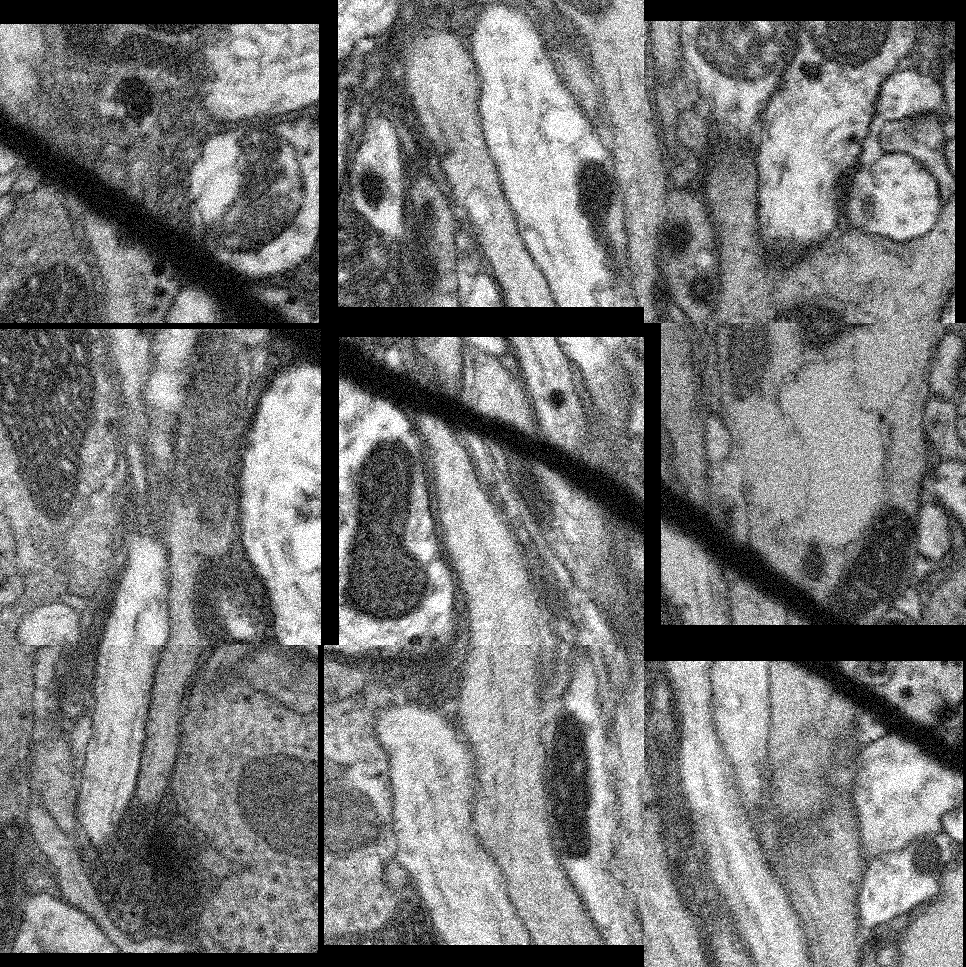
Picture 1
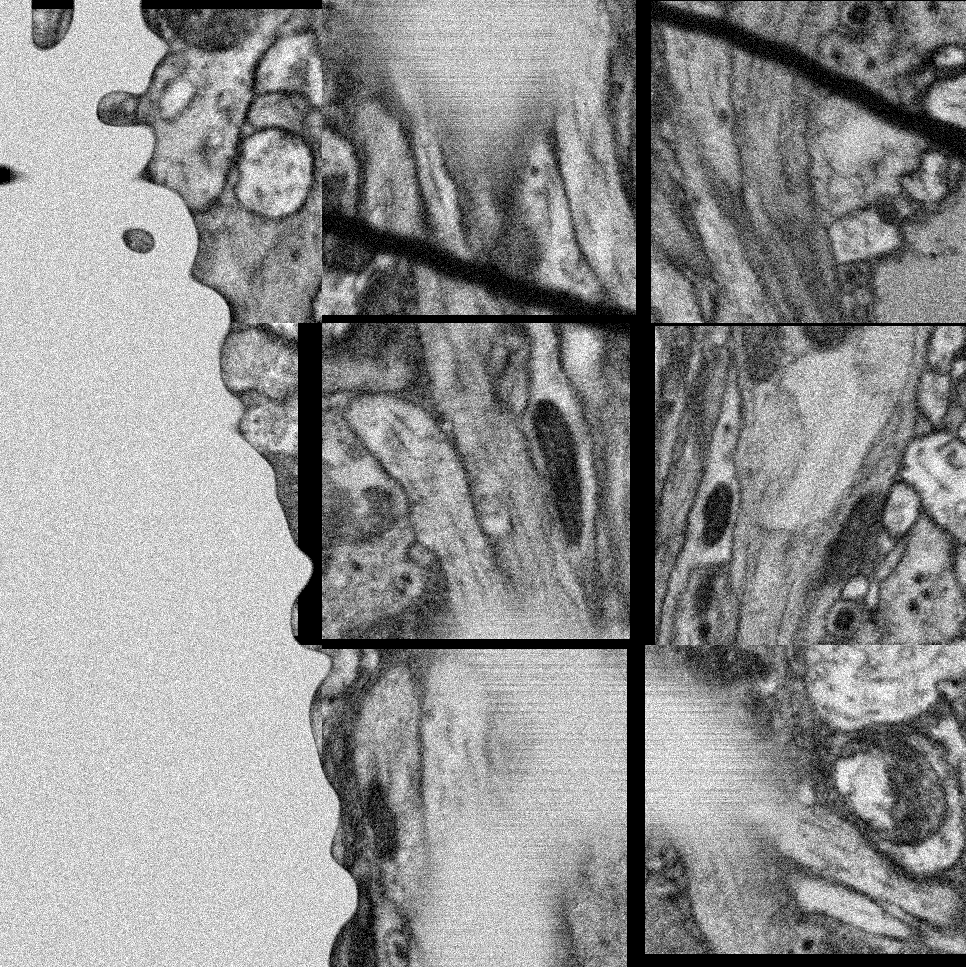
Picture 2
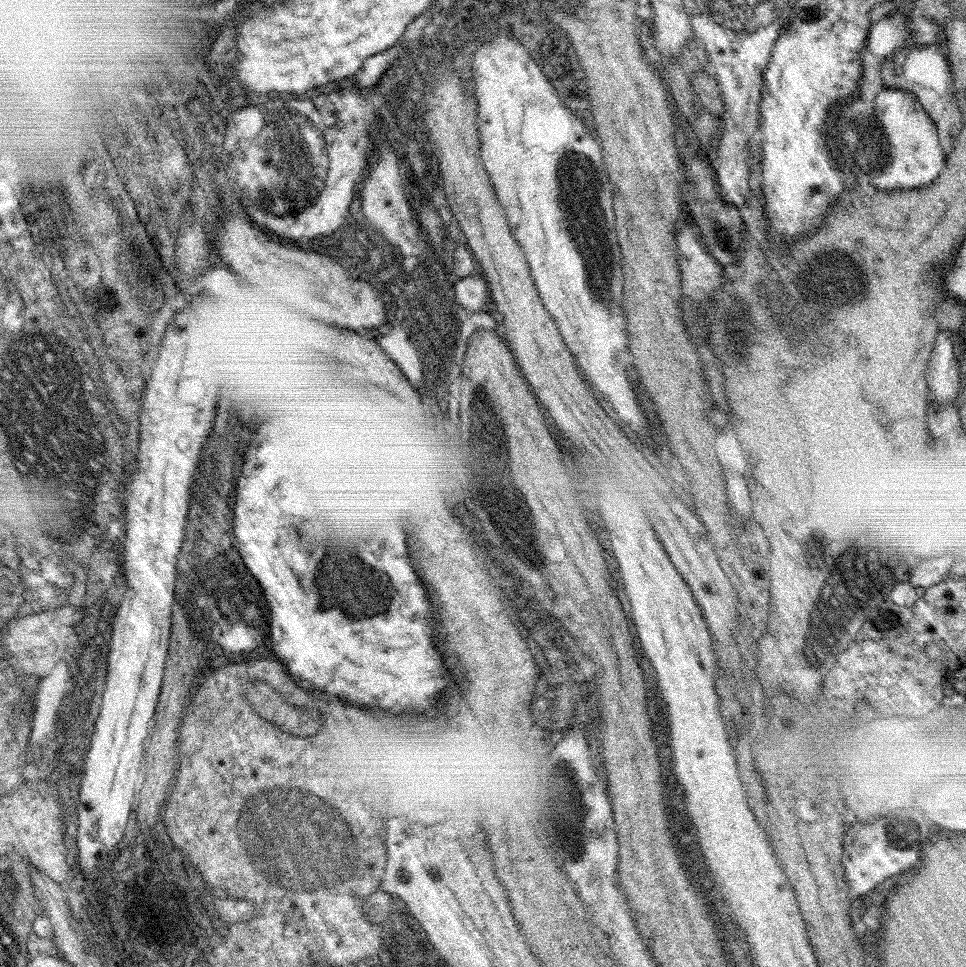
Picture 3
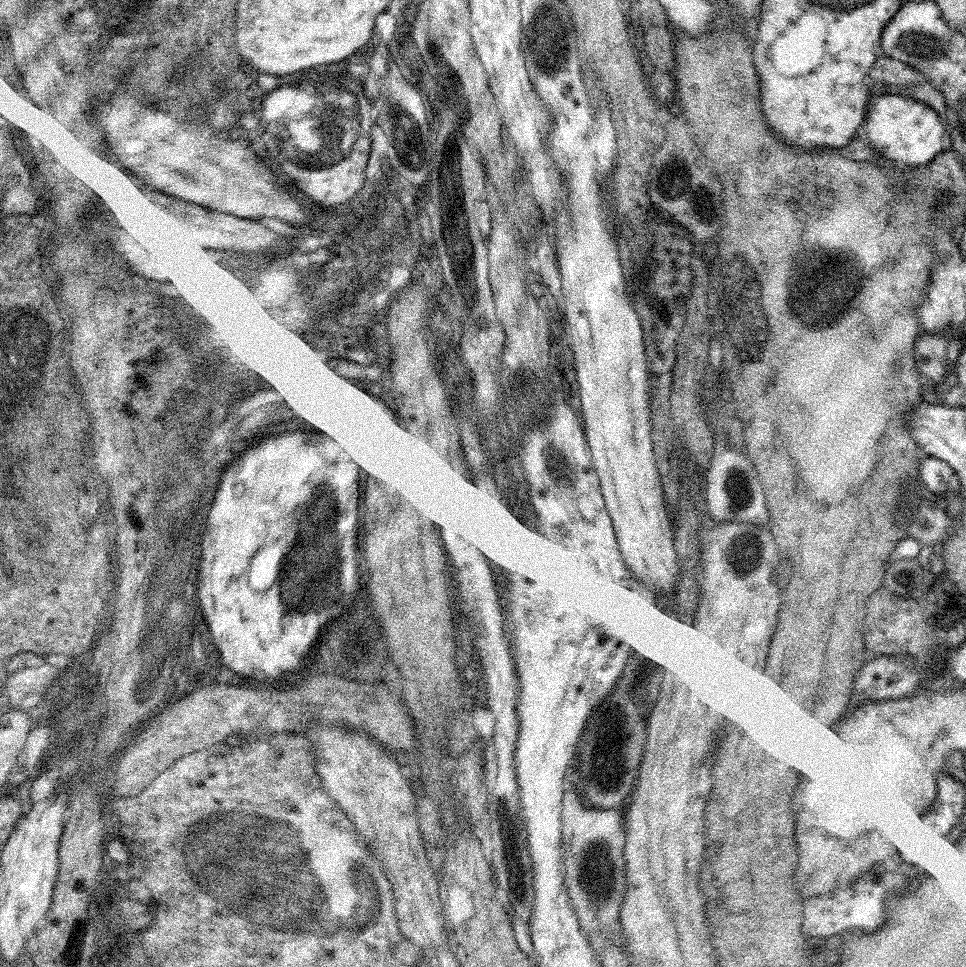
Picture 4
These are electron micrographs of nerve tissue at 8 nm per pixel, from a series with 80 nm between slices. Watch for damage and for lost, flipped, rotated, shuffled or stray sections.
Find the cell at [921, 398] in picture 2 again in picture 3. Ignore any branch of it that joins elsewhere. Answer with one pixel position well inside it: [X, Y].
[952, 449]

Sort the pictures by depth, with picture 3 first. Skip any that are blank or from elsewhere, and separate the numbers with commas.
3, 1, 2, 4

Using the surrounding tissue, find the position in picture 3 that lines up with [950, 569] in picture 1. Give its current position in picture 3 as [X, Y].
[942, 566]

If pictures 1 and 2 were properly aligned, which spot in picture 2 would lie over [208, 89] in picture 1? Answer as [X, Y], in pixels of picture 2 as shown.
[827, 697]

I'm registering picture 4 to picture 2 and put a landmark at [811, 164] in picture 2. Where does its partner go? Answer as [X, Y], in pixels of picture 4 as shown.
[796, 827]

